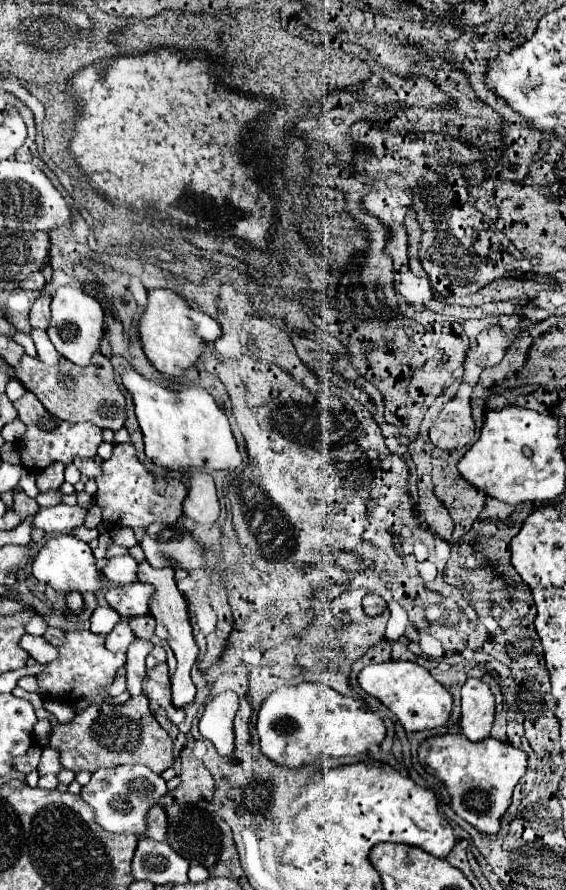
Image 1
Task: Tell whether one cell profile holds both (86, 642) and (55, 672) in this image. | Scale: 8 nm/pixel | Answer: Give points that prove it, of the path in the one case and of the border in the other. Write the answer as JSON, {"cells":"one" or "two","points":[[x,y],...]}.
{"cells":"one","points":[[73,661]]}

